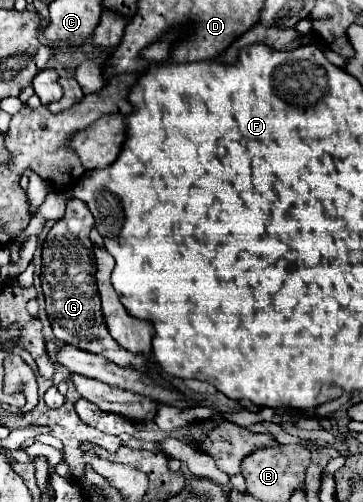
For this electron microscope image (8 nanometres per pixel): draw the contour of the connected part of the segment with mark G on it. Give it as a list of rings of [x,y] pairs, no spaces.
[[[61,191],[69,201],[63,219],[59,219],[53,229],[49,231],[45,245],[43,245],[43,269],[41,269],[41,287],[45,293],[45,309],[53,325],[53,333],[59,341],[67,345],[81,347],[83,351],[105,355],[109,361],[121,365],[121,367],[135,367],[137,371],[149,371],[149,375],[161,383],[167,385],[165,379],[153,369],[147,367],[147,359],[141,359],[141,355],[133,355],[125,351],[123,347],[117,347],[113,343],[113,337],[109,331],[105,331],[103,315],[101,315],[101,303],[99,303],[99,291],[95,285],[95,255],[93,255],[93,243],[89,239],[89,231],[93,229],[95,221],[91,211],[79,201],[71,197],[71,191]]]

